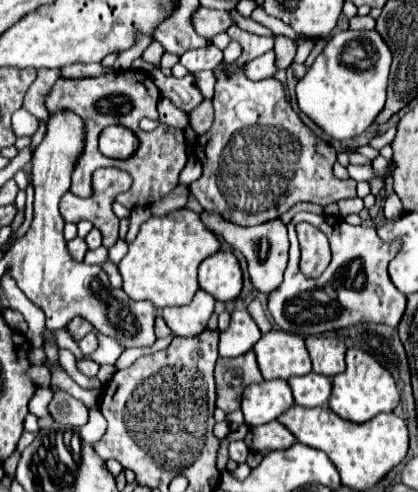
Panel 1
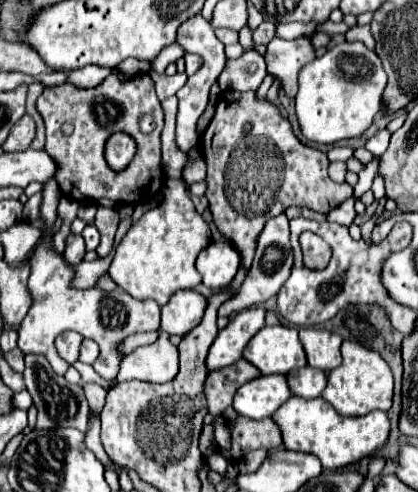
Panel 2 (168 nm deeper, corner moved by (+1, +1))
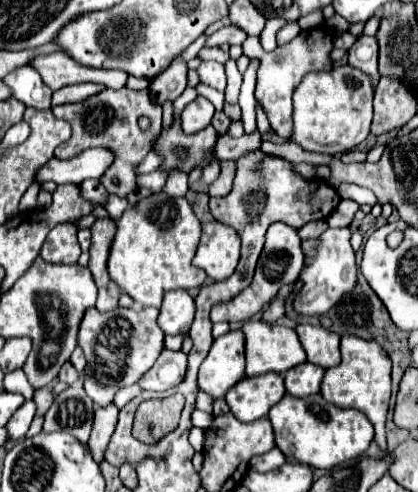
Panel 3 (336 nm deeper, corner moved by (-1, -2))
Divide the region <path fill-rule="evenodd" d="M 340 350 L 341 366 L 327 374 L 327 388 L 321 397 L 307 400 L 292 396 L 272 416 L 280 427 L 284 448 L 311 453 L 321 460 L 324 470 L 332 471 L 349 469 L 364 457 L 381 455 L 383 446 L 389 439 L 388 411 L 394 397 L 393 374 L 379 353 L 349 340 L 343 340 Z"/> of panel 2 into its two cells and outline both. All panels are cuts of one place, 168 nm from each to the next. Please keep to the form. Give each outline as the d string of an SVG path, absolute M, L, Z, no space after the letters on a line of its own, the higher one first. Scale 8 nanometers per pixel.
M343 340L340 350L341 366L327 374L327 388L321 395L322 399L344 417L362 417L375 410L388 412L394 397L394 378L386 361L376 351L349 340Z
M292 396L272 418L280 427L284 448L315 455L324 470L349 469L364 457L381 455L389 439L388 412L375 410L362 417L344 417L322 397L307 400Z

